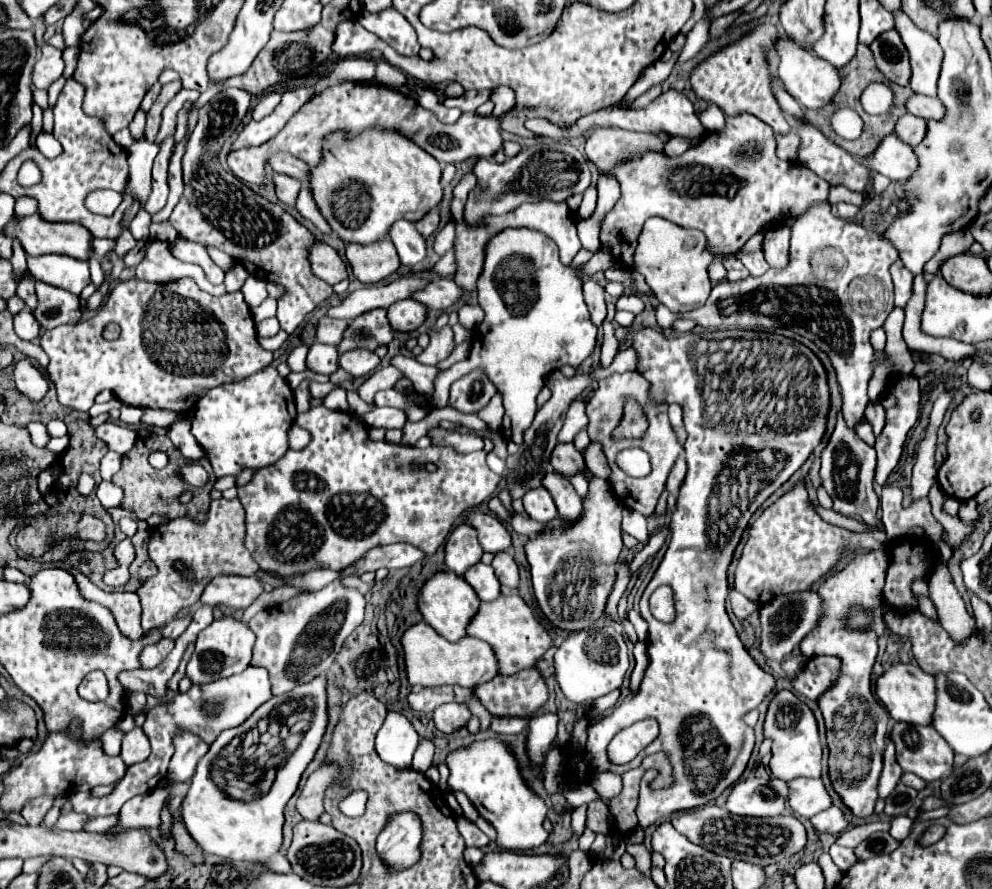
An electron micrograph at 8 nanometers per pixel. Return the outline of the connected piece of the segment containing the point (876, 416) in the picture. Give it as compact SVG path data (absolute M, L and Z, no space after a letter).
M869 401L864 411L864 415L872 425L875 436L878 436L885 426L885 410L877 403L878 402Z

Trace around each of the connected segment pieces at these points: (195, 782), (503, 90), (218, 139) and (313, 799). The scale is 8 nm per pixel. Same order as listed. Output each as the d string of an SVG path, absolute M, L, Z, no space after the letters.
M317 677L315 681L309 681L307 685L299 685L293 691L289 691L289 695L293 695L293 699L311 699L313 701L313 711L311 711L311 725L309 731L303 735L299 747L295 749L295 753L285 761L283 767L279 767L277 777L273 781L273 787L269 789L267 795L259 797L257 801L233 801L229 799L211 779L211 763L213 759L219 755L219 751L233 739L233 737L241 737L250 729L257 726L257 723L268 717L274 709L271 701L265 702L249 717L244 723L235 727L235 729L227 729L223 731L209 747L209 751L205 753L205 757L199 759L197 763L197 771L191 779L191 789L187 793L187 797L183 799L183 821L191 833L191 837L197 841L197 845L211 855L219 855L231 861L249 861L249 863L261 863L267 869L279 873L279 871L287 871L287 857L281 853L281 843L283 843L283 807L285 803L291 799L291 795L295 793L301 773L305 771L305 767L309 765L309 761L313 759L321 737L325 733L325 725L327 725L327 703L325 703L325 677Z
M495 87L489 97L489 101L493 101L493 105L495 105L493 115L503 115L509 109L513 109L513 103L515 103L513 99L515 99L515 95L509 87Z
M231 87L217 93L207 105L203 105L199 109L199 123L197 123L197 127L187 143L185 155L183 155L185 193L183 193L181 201L175 205L173 213L169 217L169 223L177 229L177 233L187 237L189 241L201 243L203 247L217 247L223 253L231 255L235 261L243 263L243 267L251 275L283 285L287 295L283 295L277 300L279 311L276 313L276 318L280 323L280 328L290 335L305 319L307 313L311 313L321 301L329 299L329 295L333 293L333 287L323 283L311 271L309 251L317 243L317 237L305 225L301 225L285 207L263 199L253 189L249 189L243 181L239 181L239 177L235 177L231 171L225 171L219 167L217 153L221 151L221 145L231 139L233 131L237 129L237 125L241 125L243 117L249 113L249 109L251 109L251 95L243 89L231 89Z
M323 765L315 773L309 775L299 799L297 799L297 811L307 821L317 821L323 809L323 793L329 787L329 783L337 777L339 767L335 765Z

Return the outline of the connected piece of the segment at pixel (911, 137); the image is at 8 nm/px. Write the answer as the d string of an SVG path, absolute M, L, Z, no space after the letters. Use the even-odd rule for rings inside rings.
M915 115L899 117L895 123L895 135L907 145L915 147L917 141L921 141L925 135L925 119L919 119Z

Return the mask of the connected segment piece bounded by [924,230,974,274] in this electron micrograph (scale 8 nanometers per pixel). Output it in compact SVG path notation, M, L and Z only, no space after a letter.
M965 230L946 235L941 241L939 251L926 263L924 273L937 274L939 272L941 263L943 263L945 259L968 251L973 242L974 238L969 230L968 235L966 234Z

